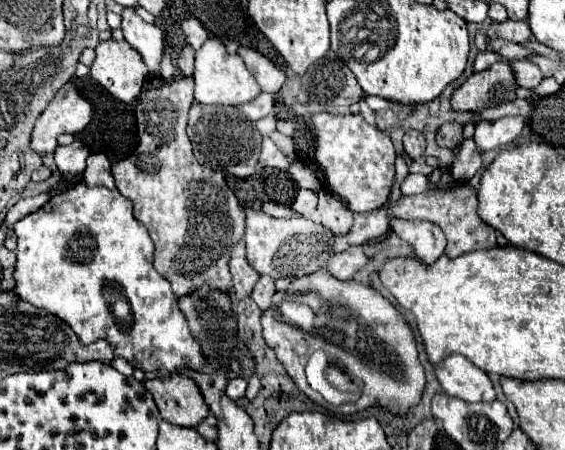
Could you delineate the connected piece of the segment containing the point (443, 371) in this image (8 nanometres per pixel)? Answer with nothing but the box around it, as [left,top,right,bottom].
[434,355,496,403]

